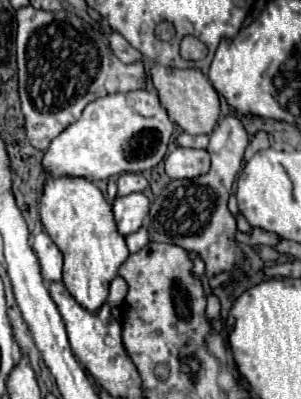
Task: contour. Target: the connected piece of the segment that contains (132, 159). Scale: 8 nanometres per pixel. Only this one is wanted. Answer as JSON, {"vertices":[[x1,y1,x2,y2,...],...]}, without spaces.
{"vertices":[[134,90,110,94,90,102,80,120,56,136,42,160,48,176,84,176,104,180,124,172,144,172,154,168,168,150,174,124,160,104,158,92]]}

